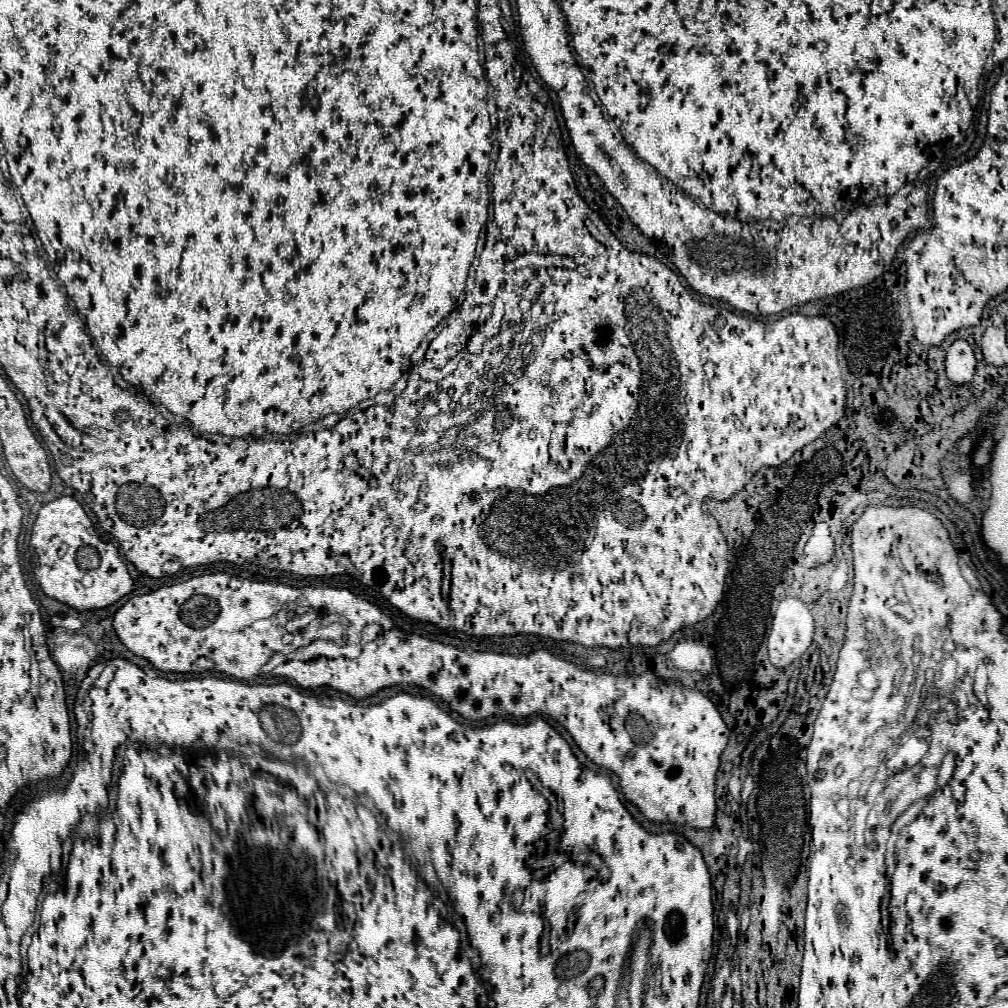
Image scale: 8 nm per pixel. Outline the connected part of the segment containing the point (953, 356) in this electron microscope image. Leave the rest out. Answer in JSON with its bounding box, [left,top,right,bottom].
[945,340,975,384]

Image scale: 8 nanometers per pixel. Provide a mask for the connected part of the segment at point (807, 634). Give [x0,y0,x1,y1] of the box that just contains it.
[767,598,813,668]

